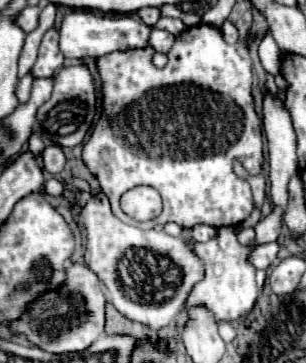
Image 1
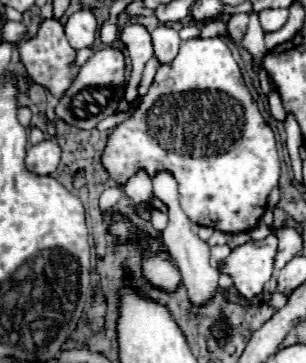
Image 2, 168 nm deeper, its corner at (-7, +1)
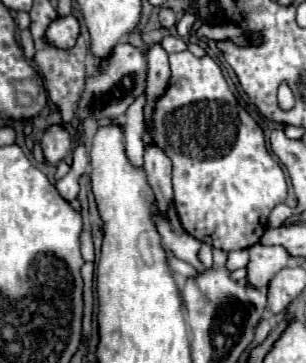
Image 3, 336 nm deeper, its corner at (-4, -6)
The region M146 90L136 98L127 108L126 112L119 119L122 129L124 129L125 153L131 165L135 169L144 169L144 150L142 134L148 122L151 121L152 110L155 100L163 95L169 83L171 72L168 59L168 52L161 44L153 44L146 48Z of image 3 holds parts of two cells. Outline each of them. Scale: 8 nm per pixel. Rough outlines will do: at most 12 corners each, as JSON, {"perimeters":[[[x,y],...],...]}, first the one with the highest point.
{"perimeters":[[[161,44],[146,48],[147,102],[151,121],[155,100],[163,95],[171,72]],[[142,93],[119,119],[125,153],[135,169],[144,169],[142,134],[146,128]]]}

